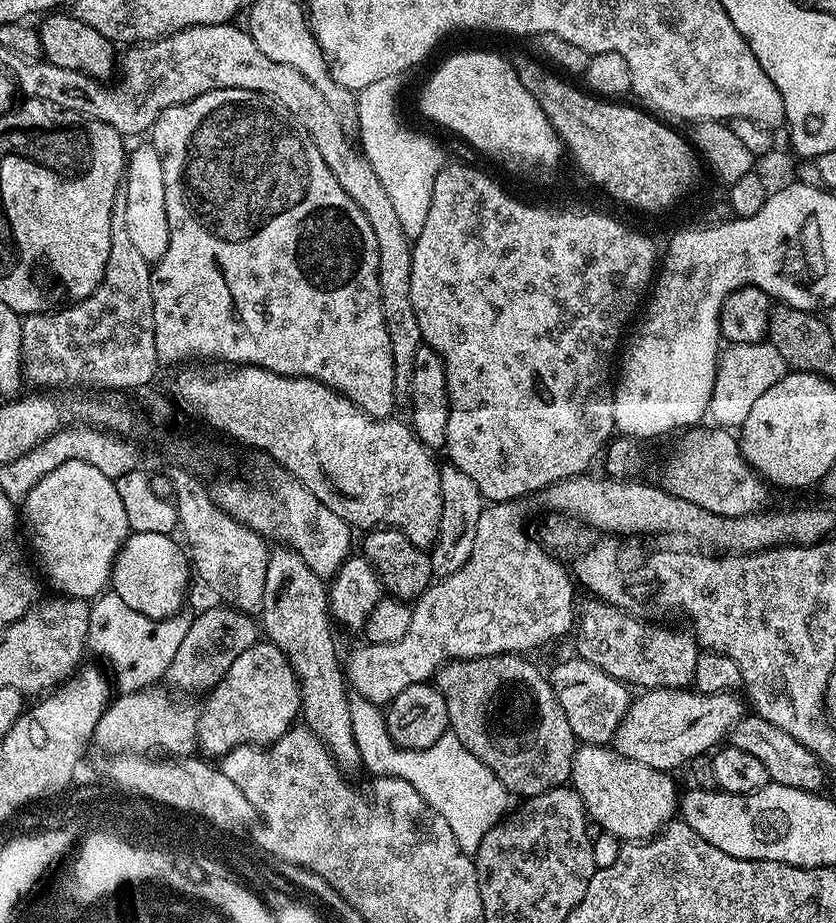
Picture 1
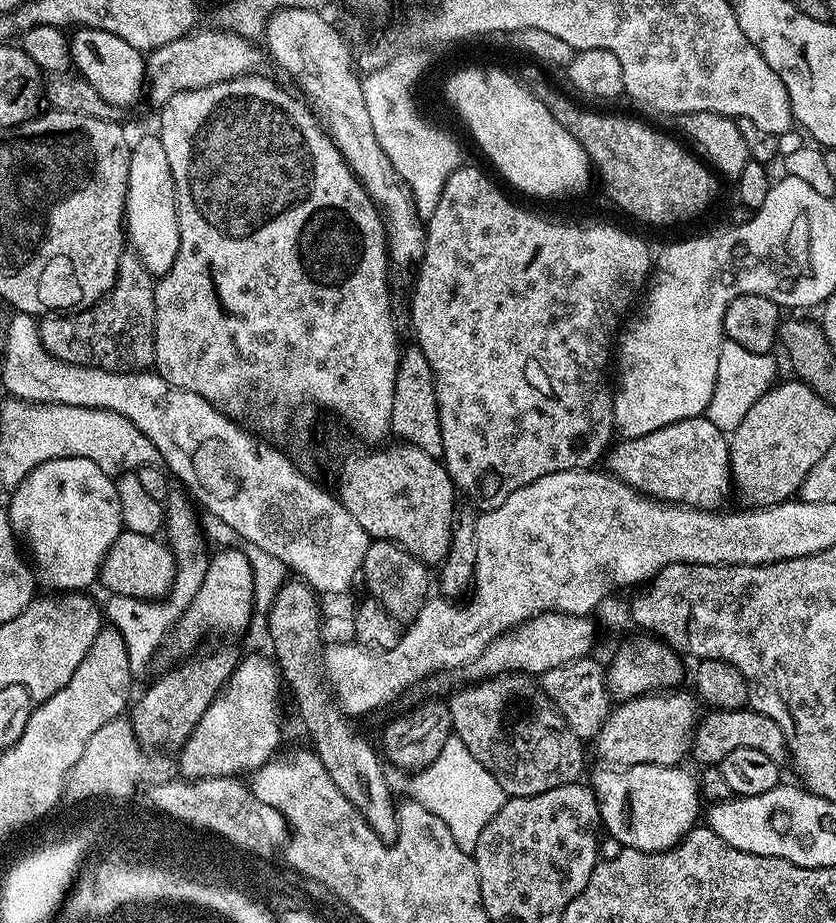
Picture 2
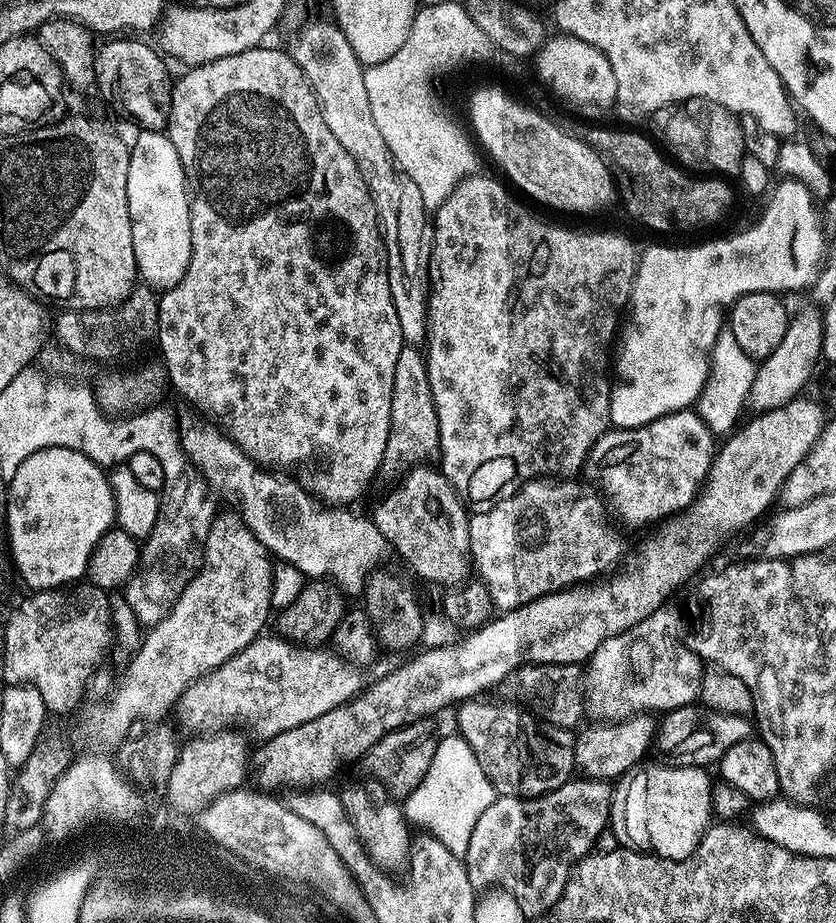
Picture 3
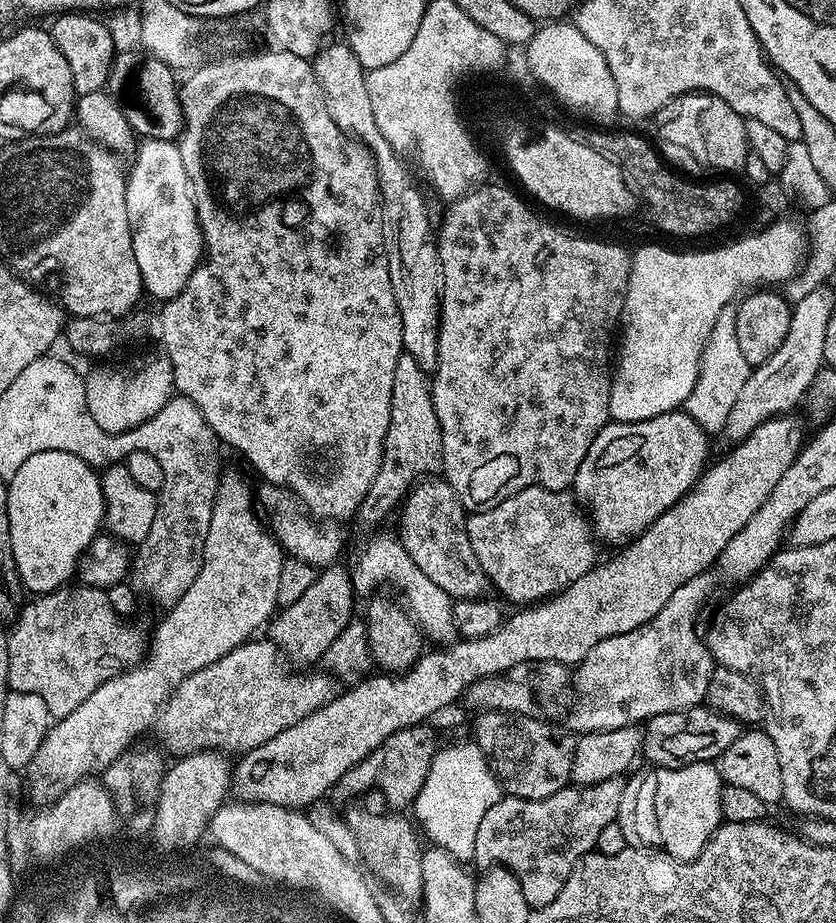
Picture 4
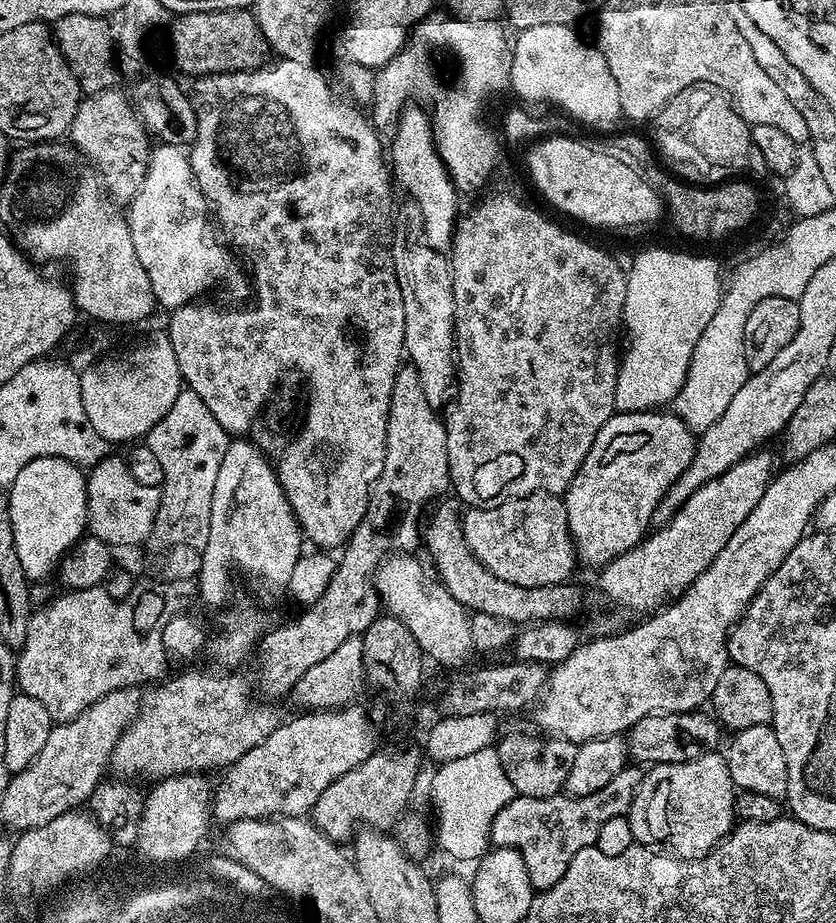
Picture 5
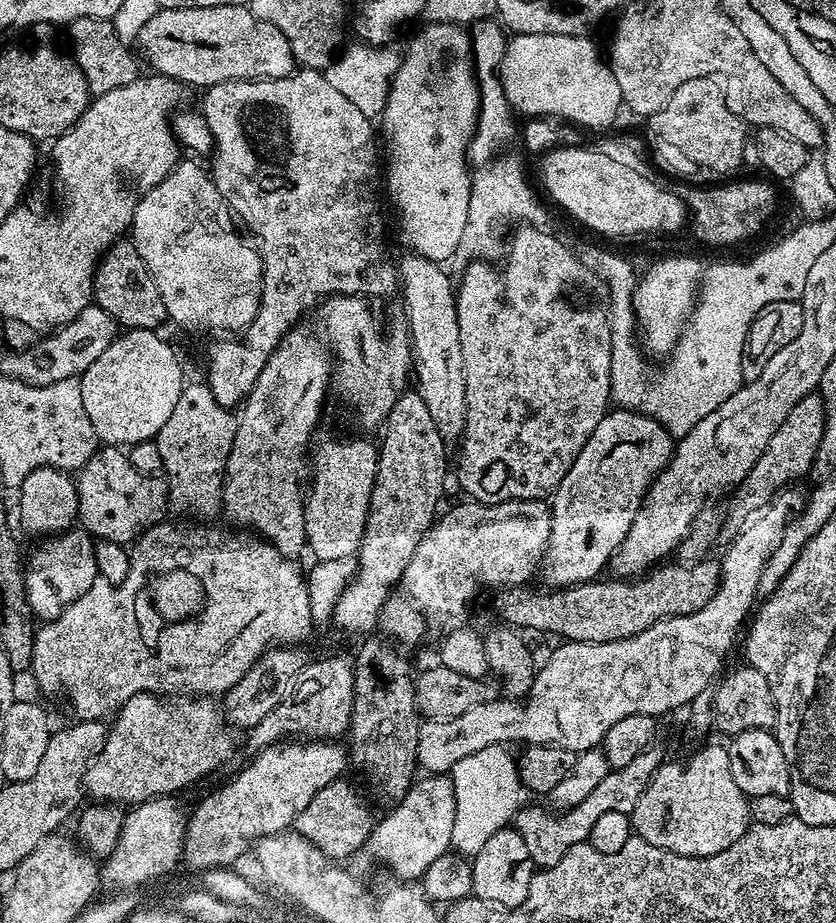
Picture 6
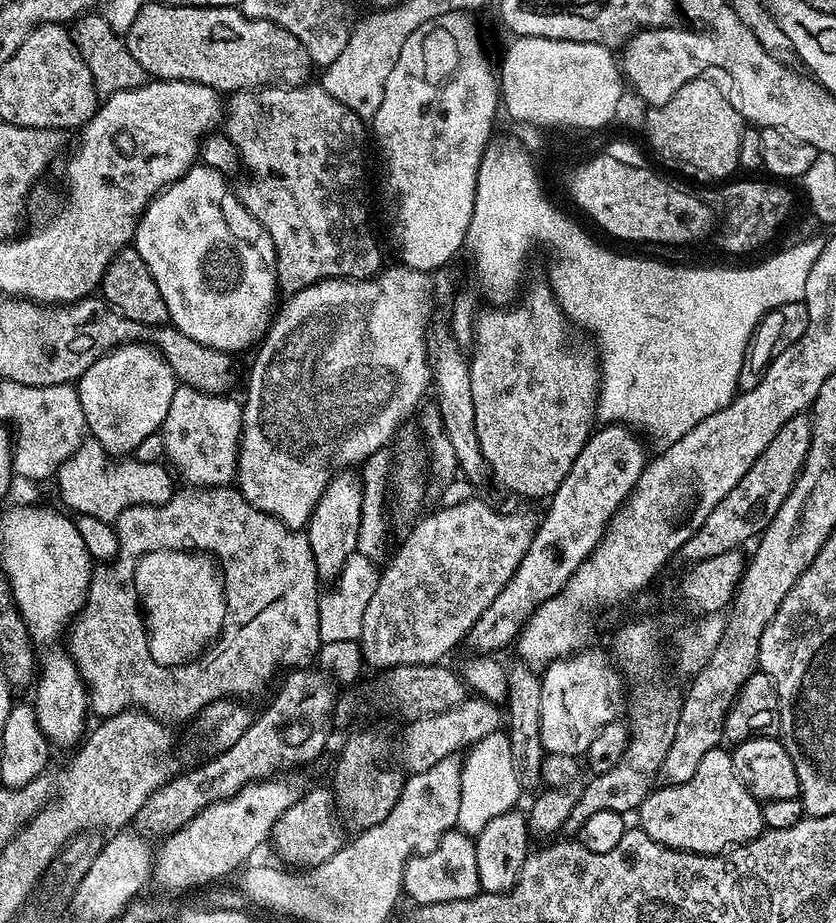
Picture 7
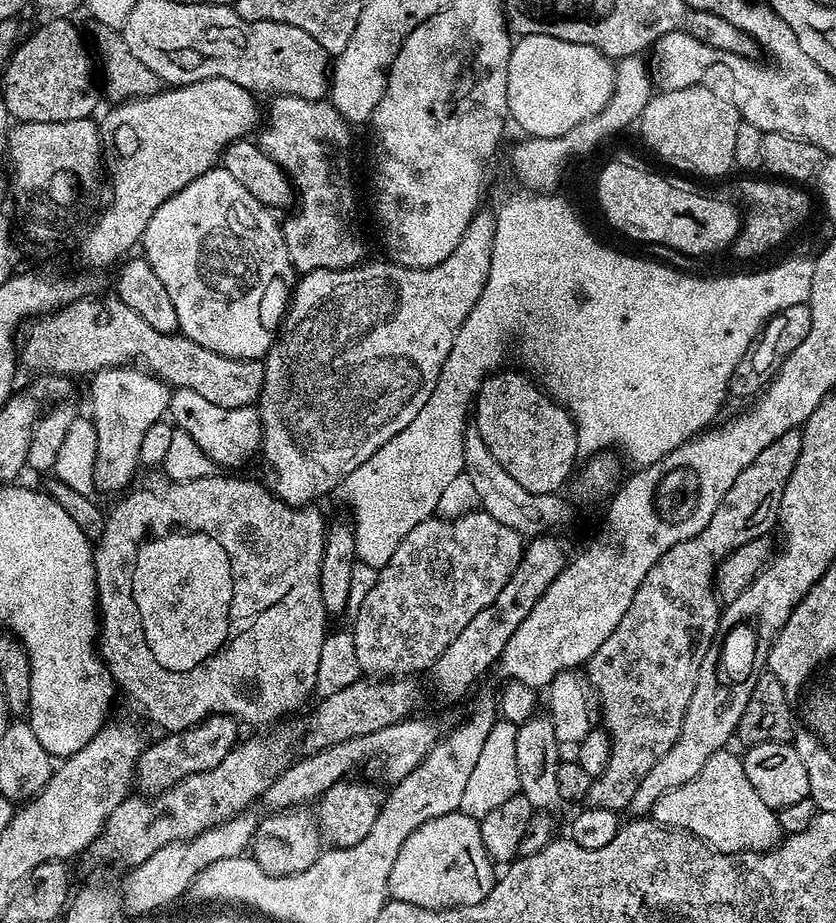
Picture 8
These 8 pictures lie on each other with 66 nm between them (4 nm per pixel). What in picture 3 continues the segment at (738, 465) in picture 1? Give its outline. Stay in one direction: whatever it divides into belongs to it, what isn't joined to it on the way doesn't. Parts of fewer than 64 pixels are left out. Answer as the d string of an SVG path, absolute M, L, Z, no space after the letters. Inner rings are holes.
M695 410L671 412L637 428L609 427L608 431L602 434L602 438L594 442L590 454L584 459L582 472L597 484L595 487L605 497L612 496L612 504L616 507L617 514L630 527L640 528L643 524L660 519L663 521L688 508L699 496L700 489L708 478L708 471L712 469L717 451L717 437L712 435L704 419Z

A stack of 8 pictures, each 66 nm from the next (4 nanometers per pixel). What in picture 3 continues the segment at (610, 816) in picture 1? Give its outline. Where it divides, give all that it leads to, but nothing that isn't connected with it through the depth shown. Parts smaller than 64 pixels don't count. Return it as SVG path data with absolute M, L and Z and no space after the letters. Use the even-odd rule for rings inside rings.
M664 764L648 766L648 776L636 784L636 796L632 796L632 812L636 812L636 816L632 816L632 836L636 836L640 844L656 848L656 856L661 860L685 860L695 852L713 823L714 780L703 768Z

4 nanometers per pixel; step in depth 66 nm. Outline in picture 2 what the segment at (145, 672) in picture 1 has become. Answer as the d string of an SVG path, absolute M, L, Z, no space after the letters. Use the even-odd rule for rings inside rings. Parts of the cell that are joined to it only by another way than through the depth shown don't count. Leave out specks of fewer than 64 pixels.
M172 490L168 493L162 529L166 543L172 549L176 559L176 573L174 574L172 591L159 602L135 600L129 596L109 595L107 597L107 623L124 640L129 666L131 671L136 674L147 670L148 663L151 662L152 655L156 652L156 647L167 638L171 628L173 631L179 625L184 611L188 609L190 602L194 602L194 594L198 592L198 586L202 586L202 582L206 578L210 556L209 553L204 553L206 539L201 531L201 517L192 509L192 506L194 507L193 501L183 491L180 492Z

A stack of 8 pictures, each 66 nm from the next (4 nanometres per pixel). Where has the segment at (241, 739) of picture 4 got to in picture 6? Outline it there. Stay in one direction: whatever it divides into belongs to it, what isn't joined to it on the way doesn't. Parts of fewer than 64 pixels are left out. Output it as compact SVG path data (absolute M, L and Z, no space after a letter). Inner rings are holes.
M134 694L115 713L112 722L102 750L84 775L85 793L96 802L135 806L157 796L179 793L179 788L210 775L219 760L232 756L233 733L226 727L221 705L212 698Z

